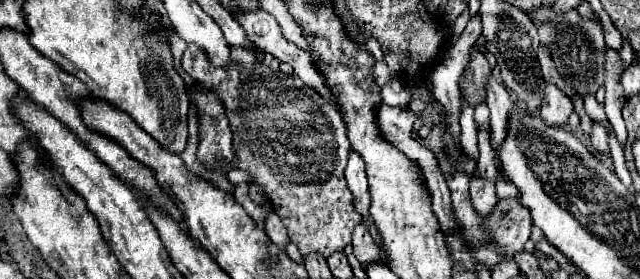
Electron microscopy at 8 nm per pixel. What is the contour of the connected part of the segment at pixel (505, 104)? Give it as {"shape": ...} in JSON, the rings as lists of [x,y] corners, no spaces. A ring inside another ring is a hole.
{"shape":[[[489,78],[487,84],[487,106],[491,110],[491,146],[499,150],[499,146],[505,142],[503,138],[507,138],[507,122],[513,110],[513,100],[503,84],[499,84],[495,78]]]}

